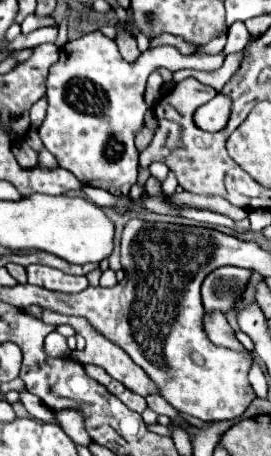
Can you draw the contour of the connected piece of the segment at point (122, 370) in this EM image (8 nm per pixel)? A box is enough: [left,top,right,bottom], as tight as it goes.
[41,310,161,398]

